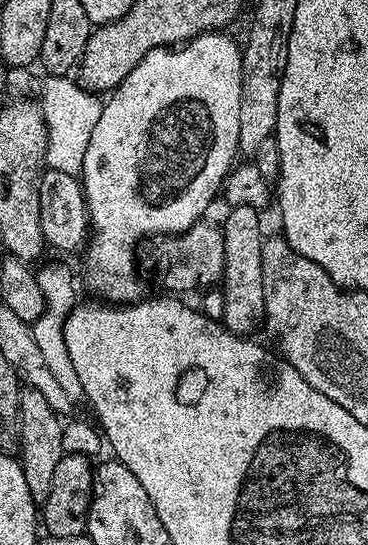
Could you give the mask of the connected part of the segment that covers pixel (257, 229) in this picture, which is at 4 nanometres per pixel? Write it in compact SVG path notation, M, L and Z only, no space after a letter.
M249 205L231 207L221 222L223 240L225 241L225 269L221 280L223 287L223 315L221 322L227 330L244 337L254 336L258 327L264 326L265 285L261 269L261 253L263 252L263 223L259 220L261 211Z

